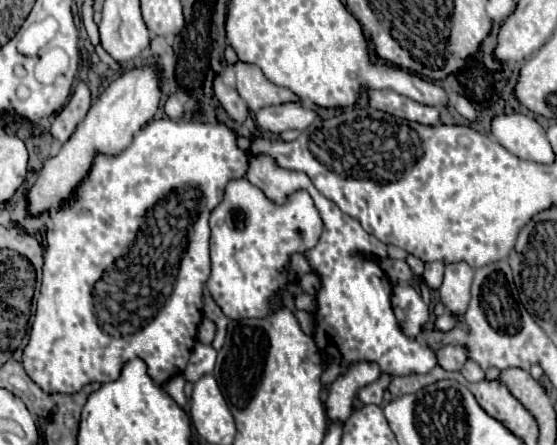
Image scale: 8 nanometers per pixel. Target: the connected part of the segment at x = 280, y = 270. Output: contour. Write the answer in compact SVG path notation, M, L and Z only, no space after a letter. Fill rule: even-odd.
M233 179L227 183L223 201L213 209L211 219L211 277L207 281L207 289L221 311L239 321L239 319L263 319L271 315L271 303L279 297L281 291L287 291L289 283L297 283L297 277L291 273L289 263L291 255L305 253L315 247L319 235L323 231L323 221L319 211L313 205L313 199L307 191L295 191L287 197L285 203L277 205L265 193L249 183L247 179Z

